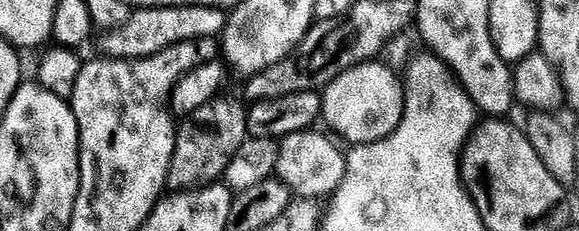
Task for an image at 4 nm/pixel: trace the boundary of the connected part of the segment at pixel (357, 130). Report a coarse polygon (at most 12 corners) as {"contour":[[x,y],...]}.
{"contour":[[383,61],[323,91],[322,118],[348,144],[389,138],[406,86]]}

